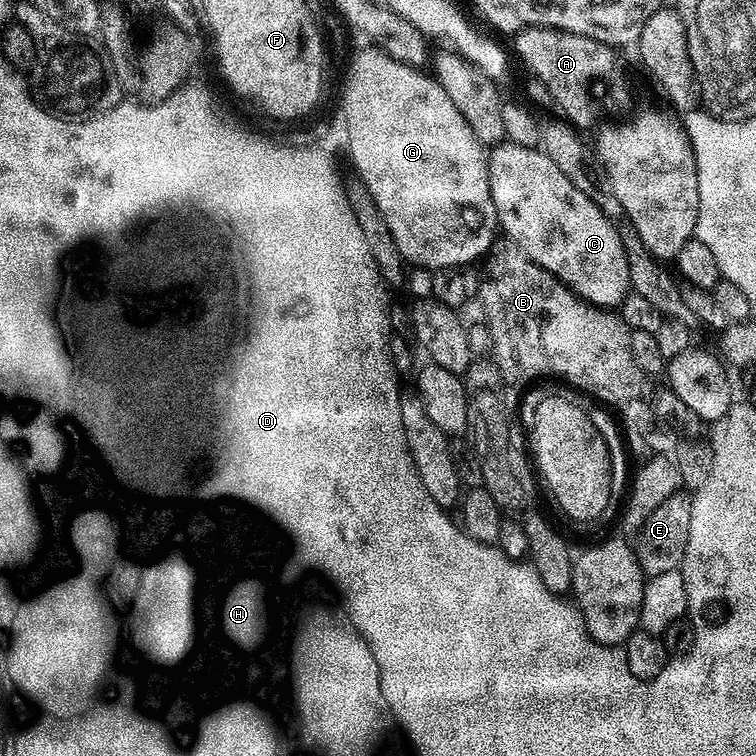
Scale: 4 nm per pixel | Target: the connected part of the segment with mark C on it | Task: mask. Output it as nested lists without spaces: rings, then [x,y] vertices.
[[[501,142],[488,152],[488,177],[490,178],[490,194],[494,198],[496,223],[499,231],[507,239],[513,240],[534,263],[557,276],[569,290],[577,292],[586,302],[612,310],[625,300],[630,291],[628,286],[630,266],[626,266],[626,250],[622,250],[622,238],[618,234],[616,224],[608,220],[606,214],[602,214],[602,210],[598,210],[598,206],[594,206],[594,202],[590,198],[586,198],[586,194],[582,194],[582,190],[578,190],[574,186],[574,182],[570,182],[570,178],[566,178],[566,174],[562,174],[562,170],[558,170],[558,166],[554,166],[554,162],[550,162],[550,158],[544,151],[540,148],[527,148],[511,142]]]

